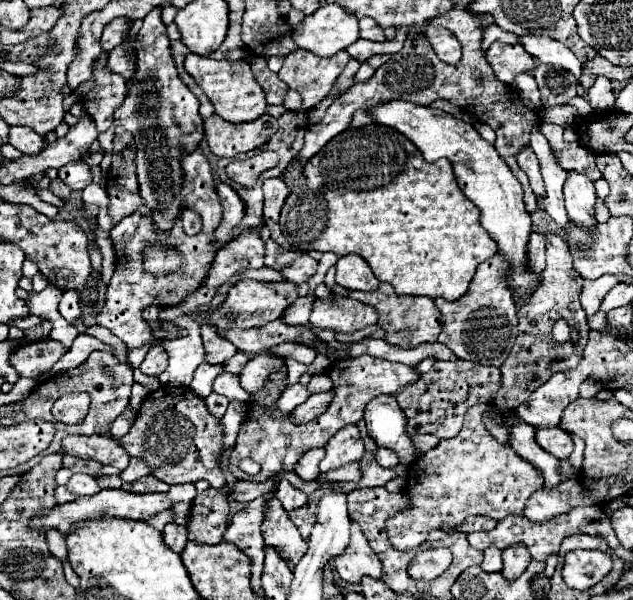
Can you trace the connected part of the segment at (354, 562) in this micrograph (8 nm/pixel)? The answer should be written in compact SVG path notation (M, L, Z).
M351 520L351 542L345 548L345 552L333 560L333 564L345 582L357 584L361 576L381 578L381 562L369 548L359 524L353 520Z

